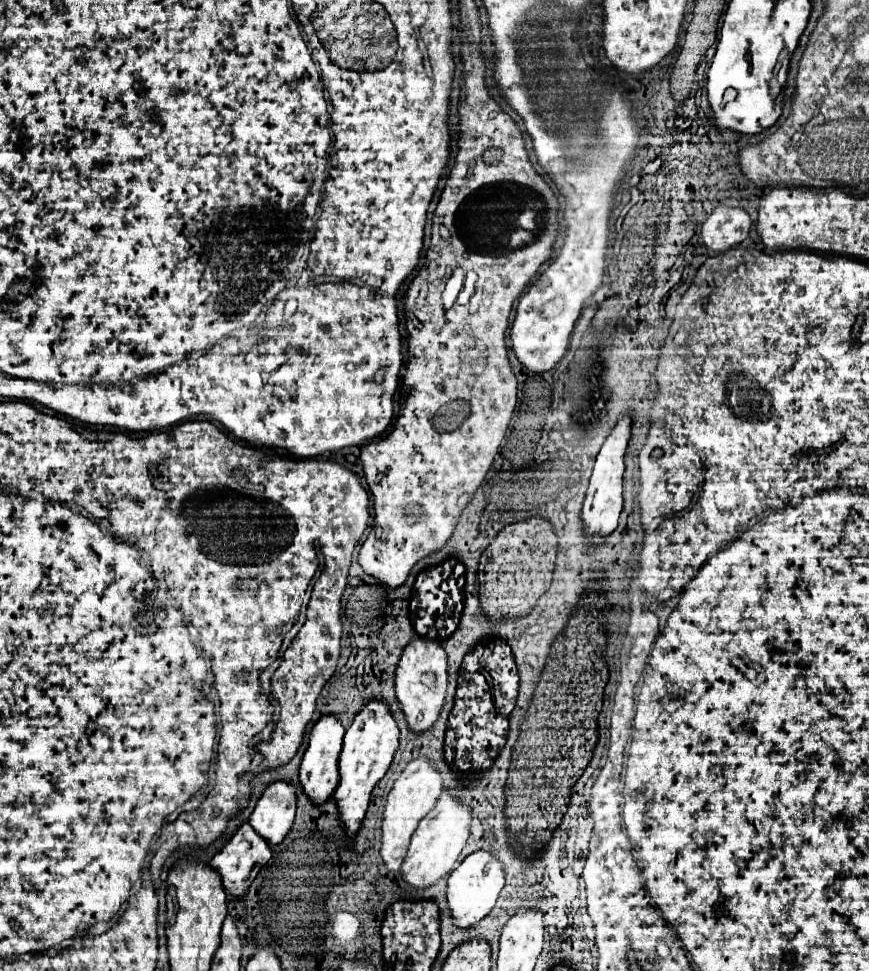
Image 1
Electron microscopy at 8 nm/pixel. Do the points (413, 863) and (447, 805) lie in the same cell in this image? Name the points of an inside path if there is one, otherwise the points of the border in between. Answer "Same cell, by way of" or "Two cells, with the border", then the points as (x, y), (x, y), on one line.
Same cell, by way of (431, 850)

